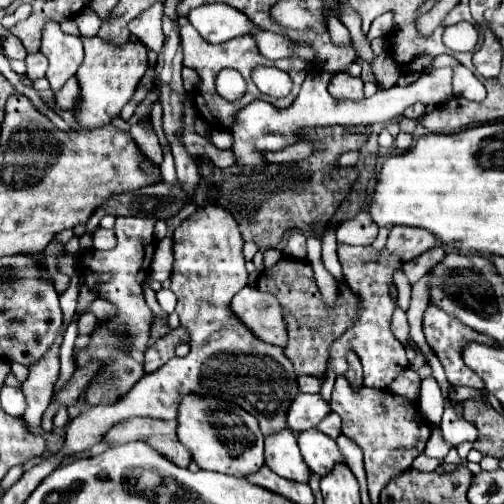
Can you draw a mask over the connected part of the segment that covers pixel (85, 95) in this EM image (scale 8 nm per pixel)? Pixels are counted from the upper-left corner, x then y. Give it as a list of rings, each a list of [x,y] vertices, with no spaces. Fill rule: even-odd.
[[[82,38],[84,62],[76,72],[80,96],[74,106],[74,118],[82,128],[102,128],[110,124],[126,102],[132,98],[140,78],[146,72],[146,46],[142,42],[128,42],[124,46],[112,46],[102,38]]]

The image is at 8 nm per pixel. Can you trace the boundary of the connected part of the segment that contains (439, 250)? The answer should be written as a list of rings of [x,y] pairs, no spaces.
[[[434,246],[432,250],[420,254],[420,256],[414,258],[412,262],[406,262],[406,264],[402,266],[402,270],[404,270],[404,274],[408,276],[410,284],[418,282],[424,274],[428,274],[428,272],[432,270],[432,266],[434,266],[436,262],[440,262],[440,258],[444,258],[444,254],[446,254],[446,250],[444,250],[442,246]]]

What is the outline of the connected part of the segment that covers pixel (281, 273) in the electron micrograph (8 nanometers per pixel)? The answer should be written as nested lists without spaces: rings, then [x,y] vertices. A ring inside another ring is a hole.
[[[288,256],[280,258],[278,264],[272,270],[264,270],[262,278],[258,280],[256,286],[262,292],[274,294],[282,306],[284,318],[288,322],[288,338],[290,338],[288,348],[286,348],[286,356],[294,364],[296,374],[298,376],[308,374],[308,376],[314,376],[314,378],[324,378],[330,344],[340,334],[344,334],[344,330],[348,330],[352,326],[352,322],[356,320],[356,312],[358,312],[356,294],[352,294],[344,284],[342,290],[338,292],[336,306],[326,308],[324,302],[322,302],[322,296],[320,296],[320,292],[316,288],[316,280],[314,280],[314,272],[312,272],[310,262],[308,260],[302,262],[302,260],[288,258]],[[290,276],[298,276],[294,280],[298,284],[298,294],[296,288],[290,288],[290,282],[288,282]]]

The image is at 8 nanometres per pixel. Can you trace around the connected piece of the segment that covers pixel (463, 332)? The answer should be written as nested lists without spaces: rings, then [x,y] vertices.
[[[428,306],[426,312],[424,312],[424,334],[426,334],[426,340],[430,344],[430,348],[434,350],[434,354],[438,356],[438,360],[442,362],[444,370],[446,370],[446,376],[448,376],[448,382],[452,386],[470,386],[470,388],[476,388],[476,390],[482,390],[484,388],[484,382],[482,378],[478,378],[478,374],[474,374],[462,360],[462,348],[468,344],[468,342],[478,342],[478,344],[486,344],[486,346],[498,346],[496,340],[492,340],[490,336],[486,334],[480,334],[468,326],[464,326],[462,322],[458,322],[456,318],[444,314],[444,310],[436,308],[436,306]]]

